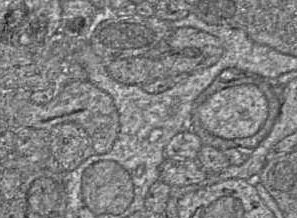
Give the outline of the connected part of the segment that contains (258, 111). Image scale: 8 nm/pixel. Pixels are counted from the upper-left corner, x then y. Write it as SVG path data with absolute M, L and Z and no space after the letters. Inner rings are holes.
M237 85L222 89L211 95L203 104L197 105L203 127L211 134L224 139L247 138L255 135L266 119L266 99L260 89L253 85Z

